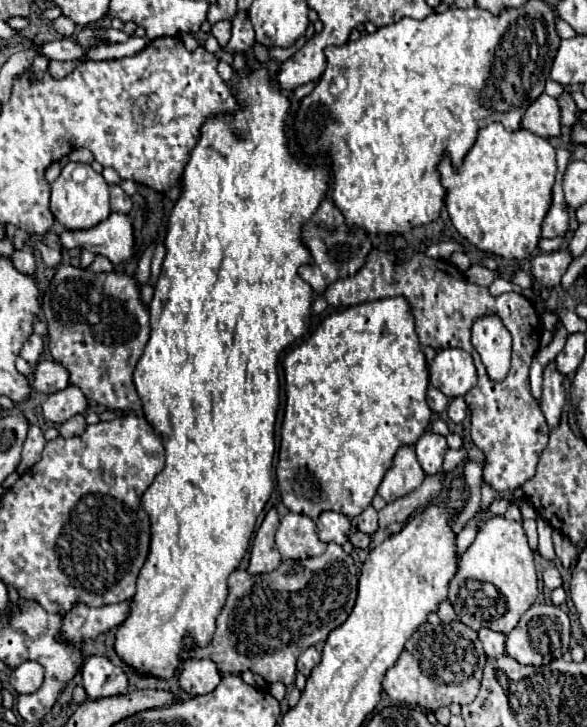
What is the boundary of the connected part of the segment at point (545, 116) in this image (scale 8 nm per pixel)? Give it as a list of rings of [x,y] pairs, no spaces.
[[[543,93],[535,99],[521,119],[521,127],[529,129],[539,137],[557,137],[561,129],[561,113],[557,107],[557,99]]]

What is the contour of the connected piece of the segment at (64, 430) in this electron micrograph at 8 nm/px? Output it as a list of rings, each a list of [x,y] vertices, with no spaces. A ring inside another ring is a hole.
[[[75,415],[73,419],[67,419],[65,423],[59,425],[59,433],[61,437],[73,437],[73,435],[81,435],[85,431],[87,423],[85,423],[85,415]]]

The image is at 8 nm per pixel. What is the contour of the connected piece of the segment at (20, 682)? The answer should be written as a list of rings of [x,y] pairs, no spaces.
[[[25,661],[13,669],[9,683],[17,693],[33,693],[43,683],[43,667],[37,661]]]

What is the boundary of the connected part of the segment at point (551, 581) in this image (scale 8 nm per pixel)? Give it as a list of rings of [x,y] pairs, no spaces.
[[[549,565],[549,569],[543,573],[543,581],[545,581],[545,585],[547,585],[549,589],[561,587],[561,575],[559,575],[559,571],[557,571],[553,565]]]

